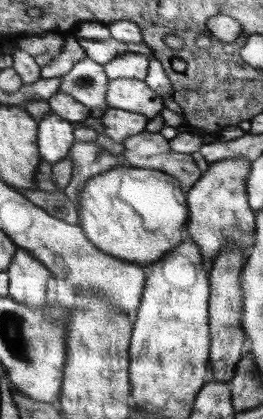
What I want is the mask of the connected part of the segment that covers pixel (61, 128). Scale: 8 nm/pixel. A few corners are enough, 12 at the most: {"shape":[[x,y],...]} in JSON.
{"shape":[[51,112],[40,120],[46,162],[69,156],[76,127]]}

